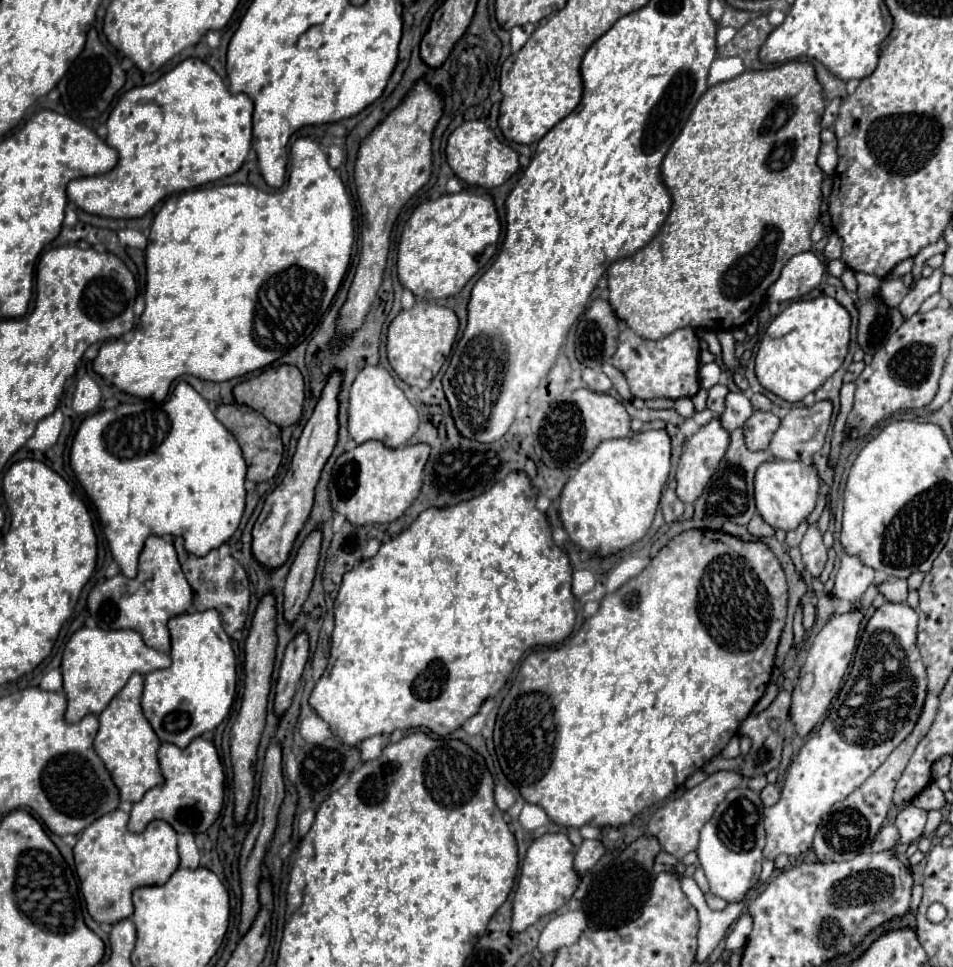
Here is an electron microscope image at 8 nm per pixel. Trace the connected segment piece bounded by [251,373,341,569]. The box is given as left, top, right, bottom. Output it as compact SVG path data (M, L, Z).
M333 373L323 389L323 395L311 415L311 419L307 421L299 443L297 443L297 451L293 455L291 467L283 479L283 483L265 499L263 511L257 517L255 525L253 525L253 557L267 569L277 569L281 567L287 559L289 553L293 549L293 543L299 535L299 531L303 529L311 507L313 507L313 491L315 485L319 481L319 475L337 443L337 431L339 431L339 423L337 423L337 395L339 395L339 385L341 385L341 375Z

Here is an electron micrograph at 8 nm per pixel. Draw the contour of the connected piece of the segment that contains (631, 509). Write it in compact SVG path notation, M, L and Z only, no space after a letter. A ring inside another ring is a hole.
M665 431L603 441L561 493L559 517L569 539L585 551L603 553L619 553L639 541L653 523L669 469L671 439Z

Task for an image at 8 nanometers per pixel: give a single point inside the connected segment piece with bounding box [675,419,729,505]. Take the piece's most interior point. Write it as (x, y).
(704, 450)

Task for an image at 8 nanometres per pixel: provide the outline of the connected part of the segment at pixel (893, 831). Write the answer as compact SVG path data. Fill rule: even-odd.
M887 825L879 831L879 835L875 837L873 845L871 845L871 851L887 851L891 849L893 845L897 845L899 841L899 831L895 825Z

